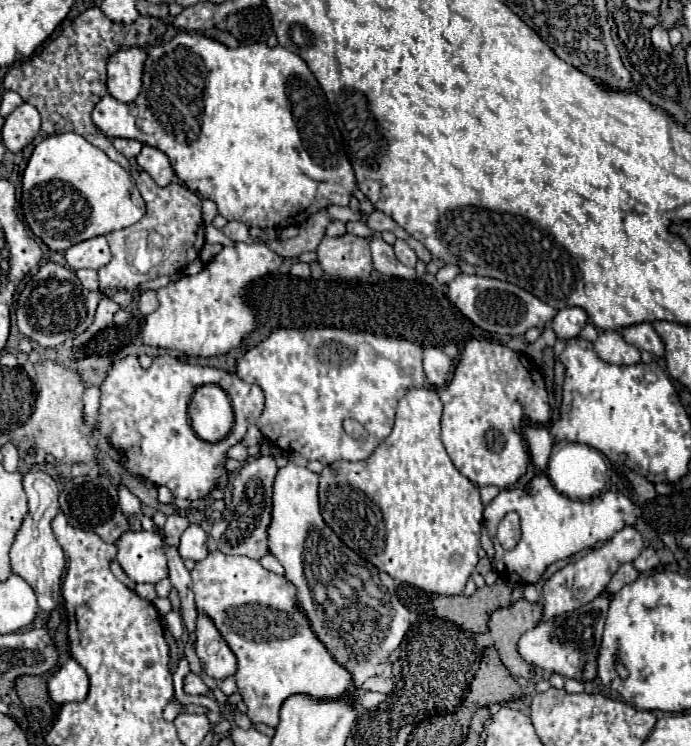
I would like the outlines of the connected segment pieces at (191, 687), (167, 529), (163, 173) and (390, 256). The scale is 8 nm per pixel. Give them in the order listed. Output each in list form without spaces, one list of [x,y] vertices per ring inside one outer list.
[[[190,672],[186,678],[184,678],[184,692],[186,694],[208,694],[210,692],[210,688],[202,682],[202,678],[198,676],[198,674],[194,674],[194,672]]]
[[[172,514],[168,516],[166,524],[164,524],[164,536],[166,536],[166,542],[172,544],[172,546],[178,546],[178,540],[180,540],[180,534],[188,528],[190,522],[186,522],[186,516],[180,516],[180,514]]]
[[[144,146],[142,152],[136,156],[136,162],[140,164],[142,170],[146,170],[152,176],[152,180],[158,186],[166,186],[174,178],[174,170],[170,166],[168,156],[164,152],[160,152],[158,148]]]
[[[378,236],[372,238],[370,248],[372,248],[374,270],[378,270],[380,274],[396,276],[396,278],[416,278],[416,270],[404,266],[402,262],[398,262],[398,258],[394,256],[392,246],[386,244],[382,238],[378,238]]]

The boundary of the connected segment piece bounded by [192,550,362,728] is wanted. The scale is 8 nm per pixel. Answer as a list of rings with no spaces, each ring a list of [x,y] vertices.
[[[216,550],[216,552],[210,552],[204,560],[196,562],[192,570],[192,580],[194,580],[194,598],[196,598],[198,614],[210,616],[220,636],[226,640],[226,644],[230,646],[230,650],[234,652],[238,660],[238,670],[234,678],[238,684],[238,692],[242,694],[242,700],[248,706],[248,718],[254,724],[262,722],[276,728],[282,702],[288,696],[298,692],[306,692],[318,700],[338,698],[342,694],[360,698],[362,690],[354,690],[350,672],[344,670],[330,656],[326,646],[312,632],[306,616],[296,608],[296,602],[294,602],[296,588],[284,576],[264,570],[256,560],[250,560],[246,556],[226,556]]]

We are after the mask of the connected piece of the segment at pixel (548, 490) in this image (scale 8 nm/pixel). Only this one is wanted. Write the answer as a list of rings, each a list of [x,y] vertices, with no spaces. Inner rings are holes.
[[[546,474],[534,476],[526,488],[500,490],[500,494],[484,508],[486,532],[496,546],[494,568],[506,582],[512,584],[536,584],[552,562],[564,560],[584,548],[610,540],[624,526],[632,526],[638,516],[640,508],[620,492],[602,492],[590,500],[570,500],[552,486]],[[508,512],[518,512],[522,520],[522,540],[514,550],[504,550],[496,540],[498,522]]]

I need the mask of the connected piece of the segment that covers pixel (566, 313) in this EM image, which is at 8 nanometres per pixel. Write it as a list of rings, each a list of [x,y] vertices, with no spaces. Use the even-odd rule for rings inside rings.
[[[572,306],[572,308],[562,308],[554,318],[552,318],[552,330],[556,332],[558,338],[570,340],[576,338],[580,334],[580,330],[584,328],[588,316],[582,308]]]

